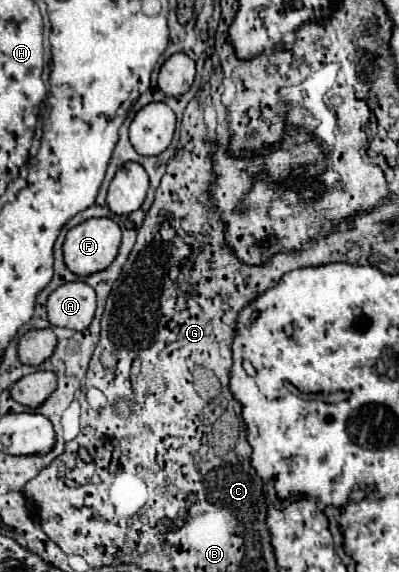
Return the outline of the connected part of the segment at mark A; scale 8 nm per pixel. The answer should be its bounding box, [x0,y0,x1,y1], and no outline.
[47,282,95,330]

